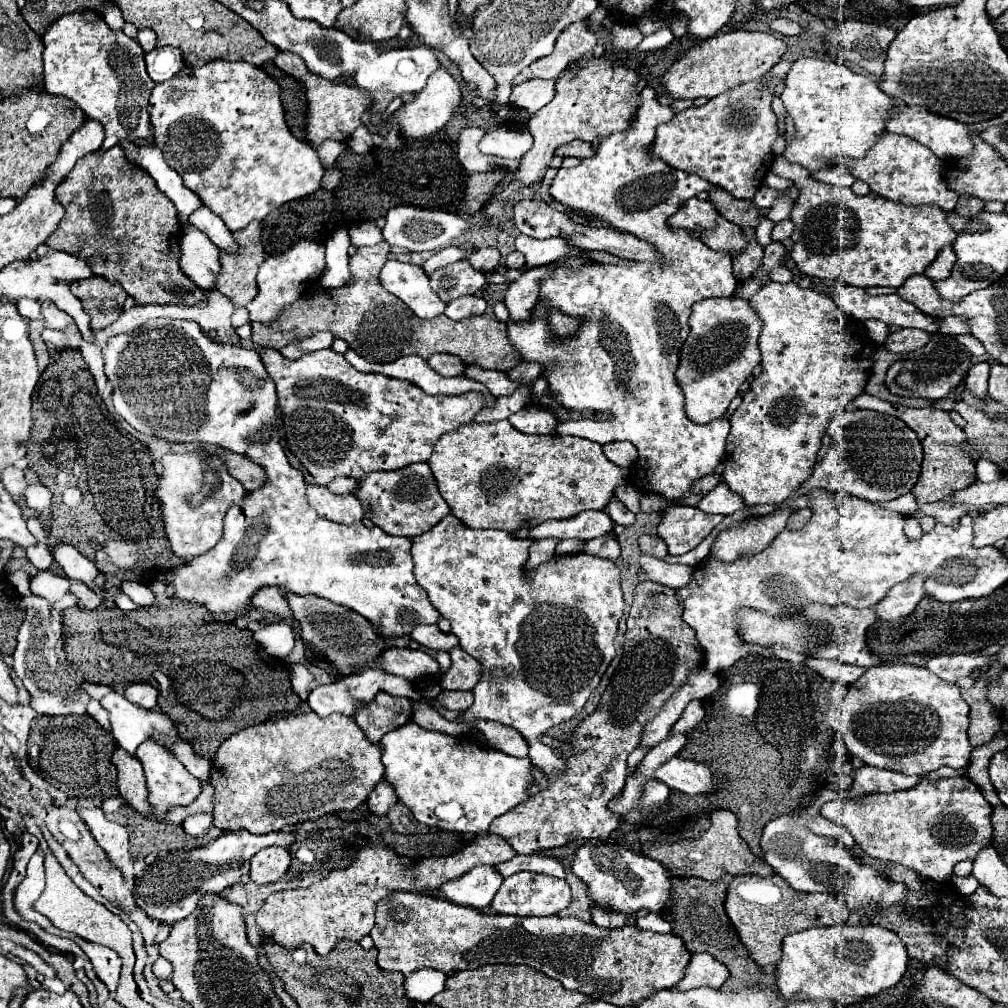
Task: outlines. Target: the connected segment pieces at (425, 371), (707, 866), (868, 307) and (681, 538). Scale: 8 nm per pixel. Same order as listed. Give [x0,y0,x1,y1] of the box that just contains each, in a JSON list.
[[345,349,497,407],[643,811,773,881],[835,285,939,333],[659,504,723,555]]

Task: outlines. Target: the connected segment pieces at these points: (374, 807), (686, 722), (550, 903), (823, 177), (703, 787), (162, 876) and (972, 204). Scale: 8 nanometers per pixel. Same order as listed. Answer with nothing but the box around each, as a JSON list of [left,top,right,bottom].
[[367,781,397,815],[673,701,705,733],[493,871,571,915],[815,165,853,185],[653,757,713,795],[133,827,297,923],[955,195,983,215]]

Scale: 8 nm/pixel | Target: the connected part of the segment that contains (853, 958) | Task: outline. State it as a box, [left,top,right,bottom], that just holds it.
[777,925,907,1003]

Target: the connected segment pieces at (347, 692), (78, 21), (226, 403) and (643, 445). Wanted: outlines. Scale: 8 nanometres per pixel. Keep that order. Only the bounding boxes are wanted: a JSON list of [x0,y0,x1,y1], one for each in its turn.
[[307,669,419,717],[43,11,155,152],[103,319,439,637],[509,97,750,499]]

